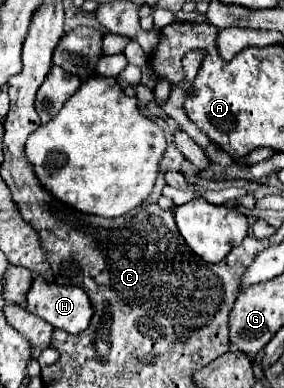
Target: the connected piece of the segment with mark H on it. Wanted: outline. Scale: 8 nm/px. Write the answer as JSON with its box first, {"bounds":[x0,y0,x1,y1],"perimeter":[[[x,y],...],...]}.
{"bounds":[26,276,92,334],"perimeter":[[[42,276],[34,278],[26,310],[70,334],[86,330],[92,318],[90,298],[78,286],[48,284]]]}

